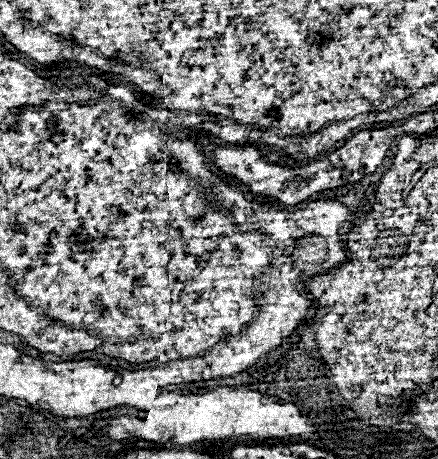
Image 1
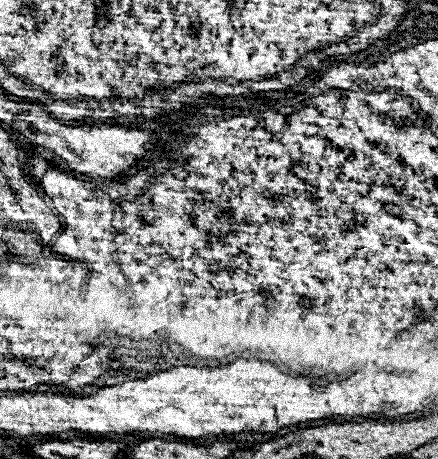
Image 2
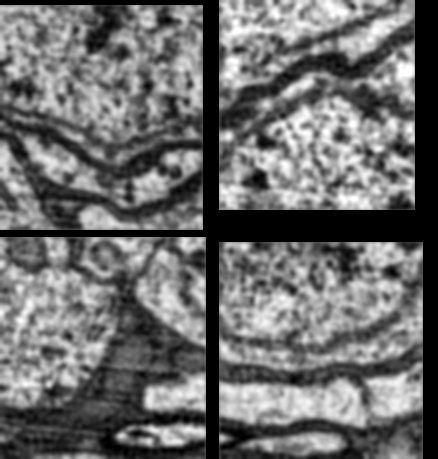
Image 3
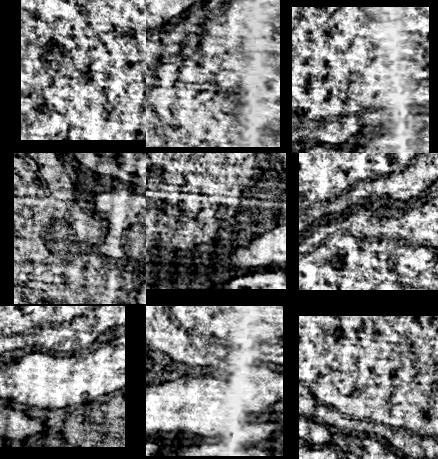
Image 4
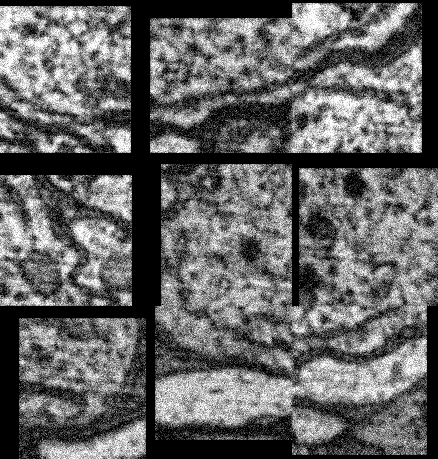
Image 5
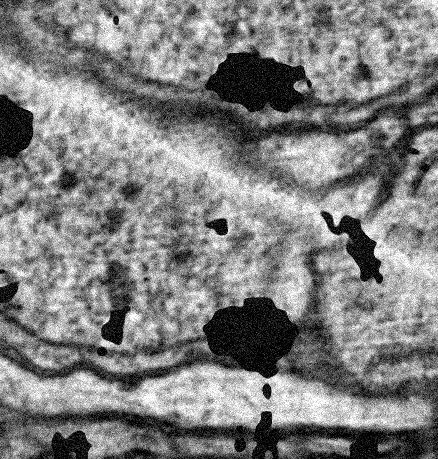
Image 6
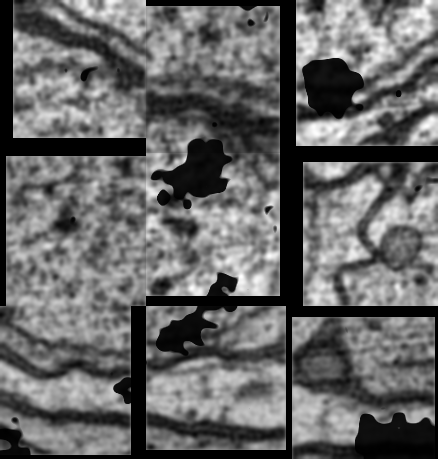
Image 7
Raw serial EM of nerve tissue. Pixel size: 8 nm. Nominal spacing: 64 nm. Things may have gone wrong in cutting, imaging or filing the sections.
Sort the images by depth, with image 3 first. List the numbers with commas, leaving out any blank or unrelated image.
3, 1, 4, 5, 6, 2, 7

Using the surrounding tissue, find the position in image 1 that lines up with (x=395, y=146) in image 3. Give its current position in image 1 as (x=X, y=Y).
(x=26, y=163)

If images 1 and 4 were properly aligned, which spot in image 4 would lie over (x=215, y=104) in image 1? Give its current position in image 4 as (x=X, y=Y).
(x=359, y=105)

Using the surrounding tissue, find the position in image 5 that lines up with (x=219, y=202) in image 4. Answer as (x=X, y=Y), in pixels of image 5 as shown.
(x=106, y=391)

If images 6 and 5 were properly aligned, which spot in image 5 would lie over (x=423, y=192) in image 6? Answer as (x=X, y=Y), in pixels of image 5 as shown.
(x=18, y=224)

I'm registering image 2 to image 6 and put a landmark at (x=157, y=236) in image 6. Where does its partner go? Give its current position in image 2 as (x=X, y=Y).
(x=245, y=243)

